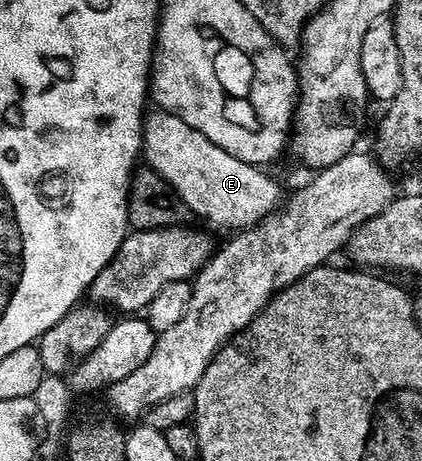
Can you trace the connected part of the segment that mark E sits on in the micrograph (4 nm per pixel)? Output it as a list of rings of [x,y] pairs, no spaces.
[[[154,110],[145,116],[143,159],[159,177],[173,186],[173,191],[189,206],[190,212],[217,227],[244,229],[254,227],[278,210],[282,202],[281,187],[256,163],[239,161],[215,145],[199,129],[191,129],[187,121]]]

